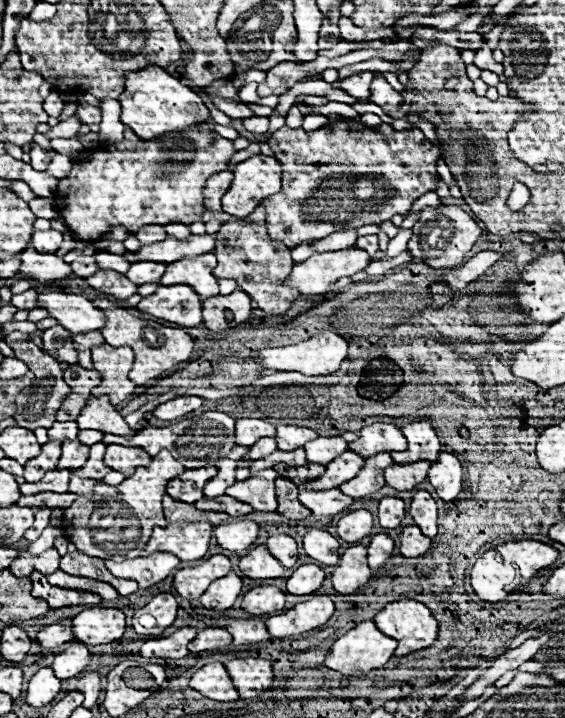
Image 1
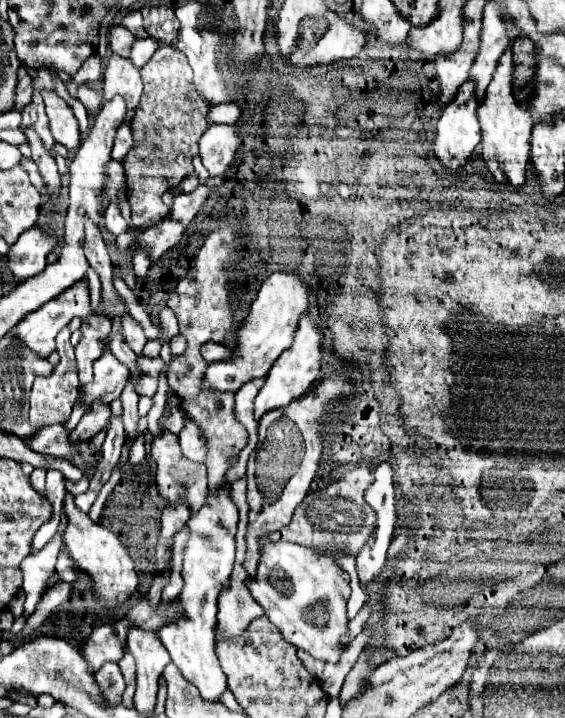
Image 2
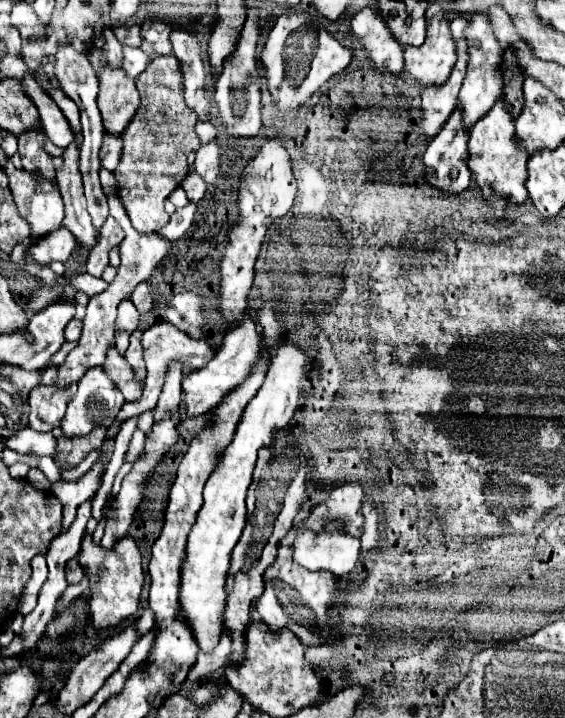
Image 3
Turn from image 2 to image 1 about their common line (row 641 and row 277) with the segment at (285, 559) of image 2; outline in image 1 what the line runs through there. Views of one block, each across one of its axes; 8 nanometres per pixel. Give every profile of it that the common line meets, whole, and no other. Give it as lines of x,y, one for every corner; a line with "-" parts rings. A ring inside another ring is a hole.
346,248
334,252
314,252
308,260
294,264
286,286
298,288
304,296
316,296
330,292
330,286
342,278
364,270
370,264
370,256
360,248

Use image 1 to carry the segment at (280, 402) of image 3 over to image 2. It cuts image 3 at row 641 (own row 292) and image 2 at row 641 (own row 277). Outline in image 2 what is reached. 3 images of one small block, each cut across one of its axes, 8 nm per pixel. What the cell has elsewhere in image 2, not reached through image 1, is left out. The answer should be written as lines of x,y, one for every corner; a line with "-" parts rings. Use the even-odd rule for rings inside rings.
222,484
218,490
218,498
208,494
208,502
188,522
190,540
184,550
184,566
182,566
182,578
184,578
184,588
180,592
182,606
176,622
164,626
158,632
162,644
172,656
172,662
180,668
184,678
198,688
202,700
208,702
220,702
222,694
228,690
226,674
222,672
214,652
214,628
216,628
216,612
218,612
216,600
222,586
228,584
228,576
234,564
236,524
238,524
238,508
228,498
228,488

